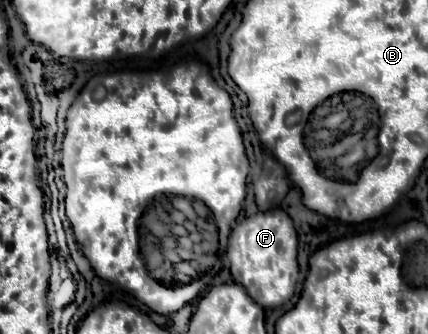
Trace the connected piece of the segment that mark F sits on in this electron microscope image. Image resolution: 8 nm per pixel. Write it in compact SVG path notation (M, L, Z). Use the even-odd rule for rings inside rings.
M271 209L245 217L235 225L229 237L227 257L235 283L243 285L249 297L261 307L279 307L295 293L299 265L297 265L297 233L291 217L283 209Z

